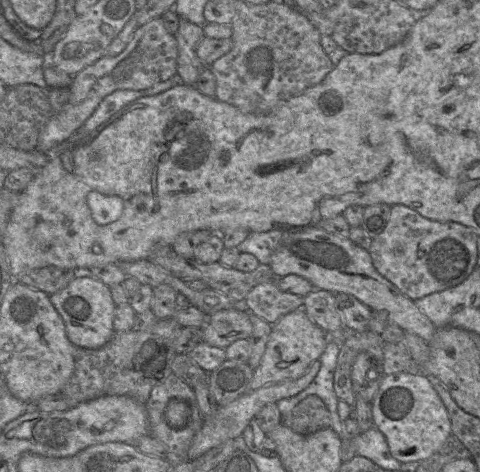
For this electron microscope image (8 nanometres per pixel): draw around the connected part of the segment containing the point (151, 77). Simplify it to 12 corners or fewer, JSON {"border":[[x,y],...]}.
{"border":[[160,17],[124,50],[73,76],[37,151],[67,140],[116,90],[177,74],[178,44]]}

